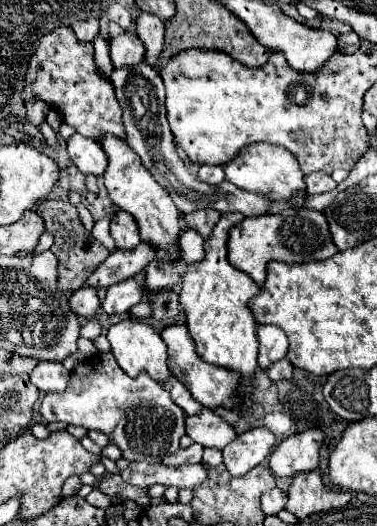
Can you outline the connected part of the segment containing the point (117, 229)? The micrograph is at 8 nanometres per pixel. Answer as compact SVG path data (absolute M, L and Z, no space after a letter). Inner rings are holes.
M117 211L115 217L111 219L111 237L115 239L117 249L123 251L131 251L133 247L137 247L137 243L141 243L137 223L125 211Z

